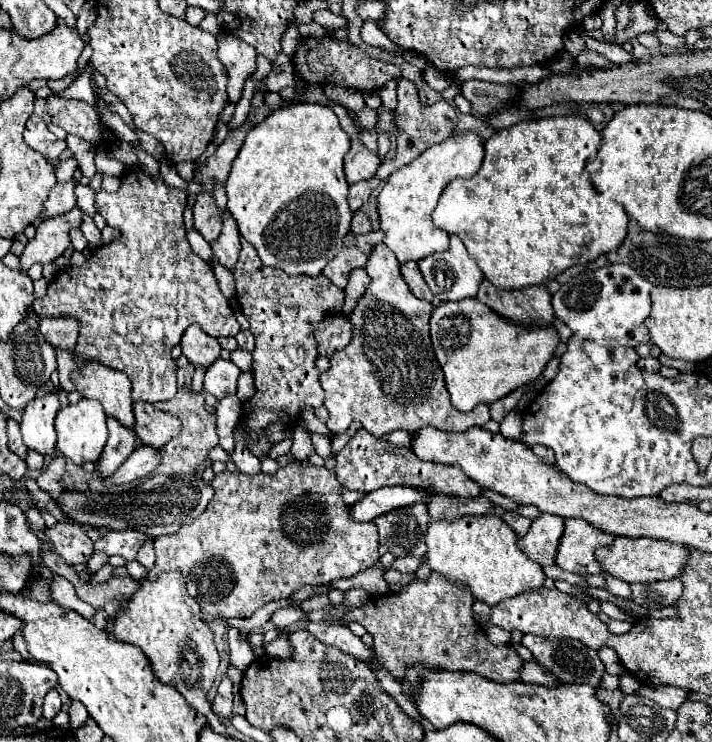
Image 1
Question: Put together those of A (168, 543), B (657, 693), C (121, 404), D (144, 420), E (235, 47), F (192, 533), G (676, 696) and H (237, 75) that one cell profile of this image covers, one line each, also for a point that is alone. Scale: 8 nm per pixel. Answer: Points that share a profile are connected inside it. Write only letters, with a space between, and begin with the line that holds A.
A F
B G
C
D
E H

